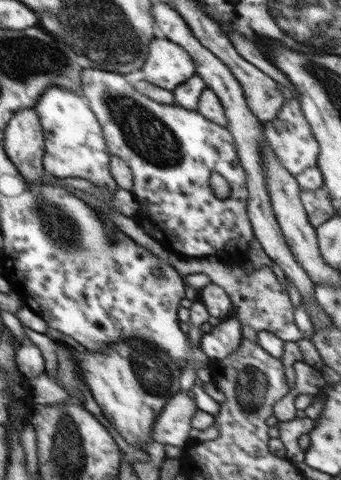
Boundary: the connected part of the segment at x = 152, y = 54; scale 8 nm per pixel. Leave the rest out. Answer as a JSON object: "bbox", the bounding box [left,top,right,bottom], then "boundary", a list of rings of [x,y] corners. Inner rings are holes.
{"bbox":[140,38,196,91],"boundary":[[[154,38],[148,48],[145,64],[140,69],[146,82],[175,91],[196,74],[192,56],[175,42]]]}

